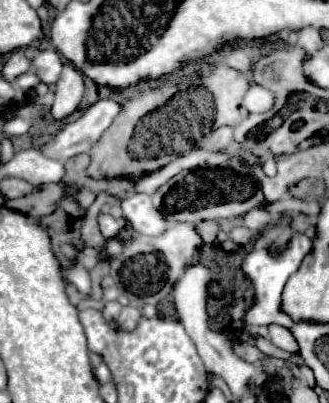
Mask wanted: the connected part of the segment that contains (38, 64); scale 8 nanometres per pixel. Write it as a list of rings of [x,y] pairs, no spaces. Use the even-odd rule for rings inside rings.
[[[43,49],[33,57],[31,71],[47,85],[53,85],[63,69],[63,61],[55,49]]]

